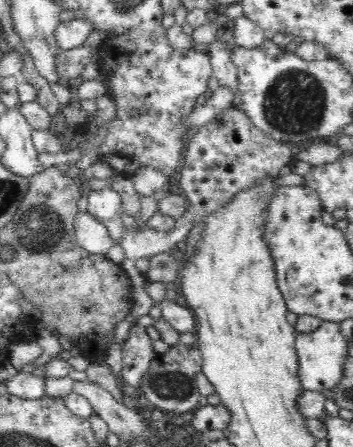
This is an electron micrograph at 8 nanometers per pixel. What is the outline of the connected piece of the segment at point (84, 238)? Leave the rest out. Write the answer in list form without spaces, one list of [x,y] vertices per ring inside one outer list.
[[[89,212],[76,215],[74,235],[79,245],[92,254],[105,254],[114,245],[109,230]]]

